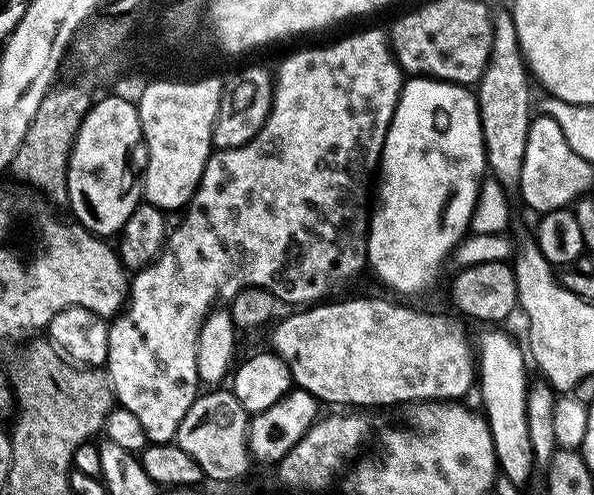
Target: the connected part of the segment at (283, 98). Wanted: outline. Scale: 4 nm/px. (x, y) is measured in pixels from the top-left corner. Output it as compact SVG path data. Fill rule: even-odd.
M364 30L361 34L352 34L349 38L344 38L341 42L336 42L333 46L316 46L313 50L296 50L289 58L284 58L280 62L280 67L274 70L274 85L272 88L272 107L266 116L266 120L262 124L260 131L247 142L245 146L238 148L230 148L229 150L216 150L208 158L206 168L202 172L202 180L198 184L198 188L194 192L191 202L188 203L186 209L183 211L184 219L181 220L177 226L167 235L164 248L156 255L154 261L143 266L141 270L135 271L131 275L130 285L128 287L128 297L126 305L115 318L111 319L108 327L108 361L106 363L106 373L110 384L112 385L112 395L118 403L119 409L131 412L138 420L138 424L142 424L142 428L146 432L149 443L153 442L172 442L178 432L178 424L182 424L182 416L186 416L186 412L190 412L190 404L194 404L198 393L198 387L201 385L200 377L196 371L196 349L198 348L198 332L202 328L202 324L206 320L206 316L217 305L219 298L230 300L239 292L245 290L248 286L257 286L263 290L268 290L273 294L277 303L284 304L289 302L289 307L292 308L308 308L313 304L323 303L325 300L331 299L335 290L343 288L347 282L352 282L359 276L360 272L366 268L366 259L368 256L368 224L370 221L370 191L374 186L374 175L377 173L380 164L380 154L384 151L384 141L386 140L386 132L390 128L390 120L396 111L396 101L400 99L400 89L404 86L406 81L405 75L402 73L400 66L396 63L395 56L392 55L392 48L388 40L387 33L380 30Z

